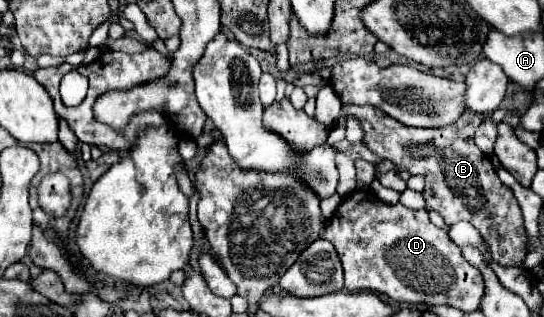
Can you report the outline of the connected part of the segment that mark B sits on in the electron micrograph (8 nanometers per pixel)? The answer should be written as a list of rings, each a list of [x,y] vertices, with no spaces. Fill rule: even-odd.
[[[342,104],[342,116],[356,118],[364,132],[364,146],[384,160],[390,160],[400,170],[422,174],[426,178],[424,200],[436,210],[446,224],[468,220],[490,244],[492,258],[500,266],[520,266],[526,258],[526,232],[520,206],[508,186],[500,182],[486,154],[478,150],[472,136],[482,118],[474,112],[464,112],[462,118],[444,128],[410,128],[398,120],[374,110],[374,106]],[[388,128],[394,128],[388,132]]]

